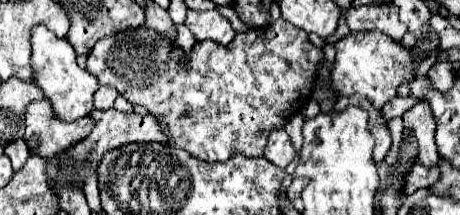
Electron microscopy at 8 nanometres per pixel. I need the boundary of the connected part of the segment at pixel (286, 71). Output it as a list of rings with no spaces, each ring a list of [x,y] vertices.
[[[276,20],[264,28],[250,28],[246,34],[236,34],[228,46],[218,46],[218,42],[196,42],[190,54],[190,64],[186,70],[168,58],[172,42],[154,32],[122,32],[108,38],[102,38],[94,50],[88,54],[88,66],[100,84],[114,86],[128,102],[142,104],[150,114],[158,116],[166,124],[166,134],[172,138],[174,148],[182,148],[192,156],[198,156],[206,162],[228,160],[234,154],[244,154],[250,158],[262,156],[266,140],[272,128],[280,128],[286,120],[302,110],[316,82],[316,66],[322,60],[320,48],[314,48],[304,30],[290,26],[286,20]]]

